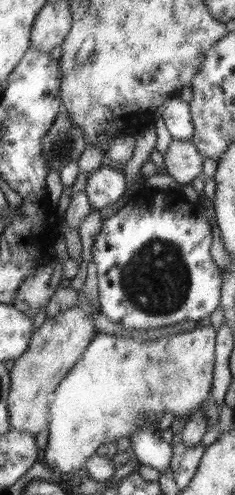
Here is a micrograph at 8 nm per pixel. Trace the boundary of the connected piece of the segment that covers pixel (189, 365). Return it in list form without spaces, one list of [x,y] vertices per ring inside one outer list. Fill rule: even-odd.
[[[209,321],[200,323],[195,330],[165,335],[154,341],[96,334],[83,356],[63,378],[50,398],[52,421],[47,426],[49,437],[40,456],[41,462],[63,478],[74,473],[79,474],[79,470],[98,453],[100,445],[116,443],[122,437],[129,438],[148,419],[158,419],[171,412],[175,419],[188,420],[195,417],[196,412],[202,412],[202,406],[210,396],[212,388],[214,338],[216,330]]]

